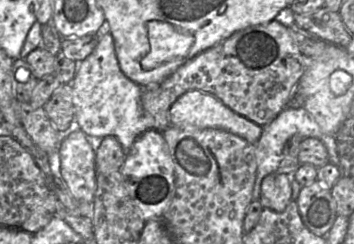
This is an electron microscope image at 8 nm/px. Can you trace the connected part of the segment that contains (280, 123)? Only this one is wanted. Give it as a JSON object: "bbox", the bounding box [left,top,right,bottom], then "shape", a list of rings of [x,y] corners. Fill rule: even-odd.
{"bbox":[252,107,321,201],"shape":[[[286,107],[268,125],[263,127],[256,146],[257,173],[252,201],[260,199],[263,179],[277,171],[287,141],[294,135],[302,138],[320,139],[321,129],[312,115],[304,108]]]}

